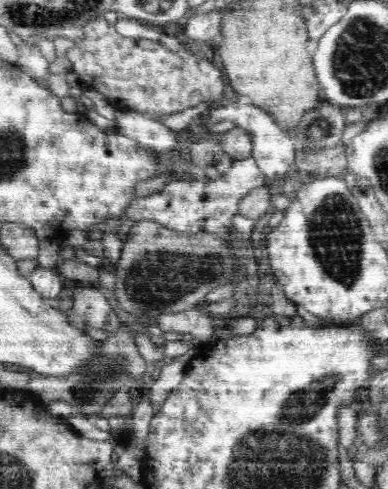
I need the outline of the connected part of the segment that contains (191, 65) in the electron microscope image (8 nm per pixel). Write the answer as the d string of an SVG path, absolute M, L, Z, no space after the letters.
M96 17L82 27L85 40L76 41L76 47L70 48L66 56L70 60L70 70L80 80L81 89L95 90L104 95L106 100L118 111L138 111L152 115L160 120L163 115L182 112L186 108L194 108L205 102L222 100L224 95L224 72L204 57L198 57L189 43L177 53L168 51L162 43L148 39L131 39L123 37L113 25L108 25L104 17Z

